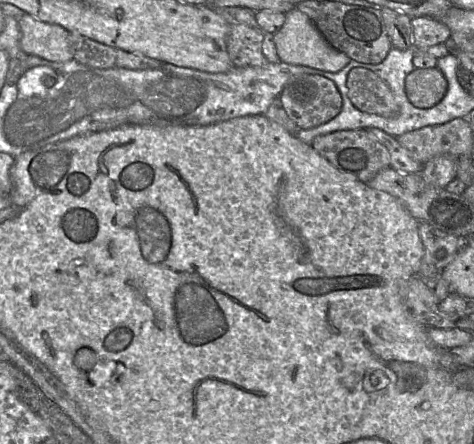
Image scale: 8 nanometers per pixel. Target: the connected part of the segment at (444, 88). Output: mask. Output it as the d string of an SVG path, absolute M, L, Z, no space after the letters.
M438 68L414 69L405 79L409 102L420 109L429 109L442 101L448 91L448 81Z

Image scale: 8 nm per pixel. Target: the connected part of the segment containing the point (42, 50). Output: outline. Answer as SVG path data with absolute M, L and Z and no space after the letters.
M26 13L18 22L20 46L27 54L53 62L66 62L74 58L70 32L63 27L42 22Z

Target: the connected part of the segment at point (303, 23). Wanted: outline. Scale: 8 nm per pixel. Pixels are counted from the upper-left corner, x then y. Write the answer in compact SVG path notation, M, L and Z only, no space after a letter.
M296 7L286 13L286 21L280 30L273 34L273 40L280 60L288 64L302 65L336 73L351 61L346 54L334 49L309 17Z

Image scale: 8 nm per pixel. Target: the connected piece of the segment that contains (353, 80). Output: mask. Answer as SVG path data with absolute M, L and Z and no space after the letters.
M352 69L347 77L347 89L350 101L362 112L386 118L399 112L387 83L368 69Z

